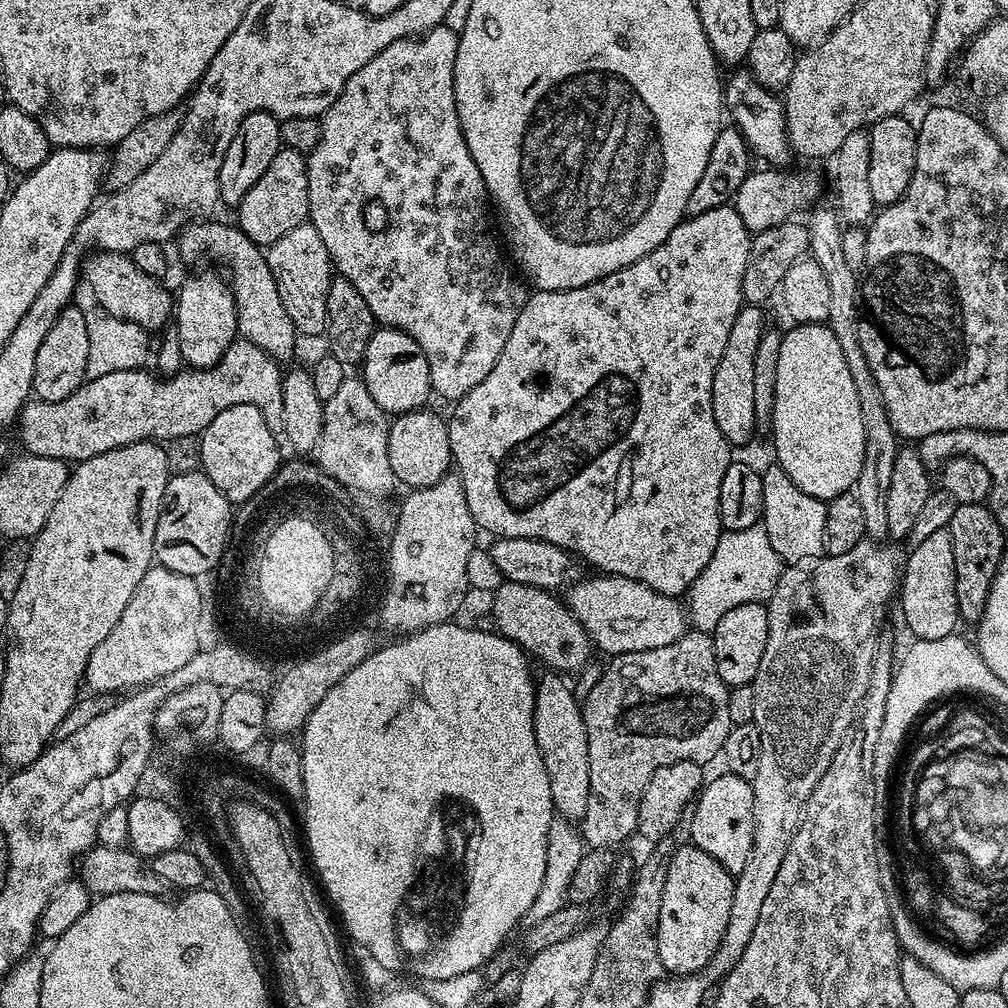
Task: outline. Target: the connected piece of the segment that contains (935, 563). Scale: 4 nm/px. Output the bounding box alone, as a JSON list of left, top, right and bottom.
[898,528,961,639]

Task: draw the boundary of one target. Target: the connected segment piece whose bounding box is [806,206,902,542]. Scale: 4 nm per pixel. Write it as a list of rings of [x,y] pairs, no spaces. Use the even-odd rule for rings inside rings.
[[[813,207],[812,217],[807,217],[806,220],[810,234],[808,247],[811,259],[816,260],[826,274],[826,282],[830,286],[830,314],[826,323],[834,338],[838,338],[838,346],[842,350],[842,355],[846,357],[846,367],[850,369],[850,375],[854,378],[854,391],[858,393],[858,406],[862,409],[864,453],[862,474],[858,474],[856,479],[854,495],[862,506],[862,518],[866,522],[865,537],[880,542],[888,536],[886,497],[890,491],[890,478],[894,474],[894,458],[900,453],[902,444],[894,426],[890,426],[890,418],[882,402],[882,390],[878,390],[878,382],[874,382],[870,362],[866,362],[866,354],[862,354],[862,342],[858,342],[860,282],[858,273],[849,267],[842,251],[842,221],[835,207],[820,207]]]

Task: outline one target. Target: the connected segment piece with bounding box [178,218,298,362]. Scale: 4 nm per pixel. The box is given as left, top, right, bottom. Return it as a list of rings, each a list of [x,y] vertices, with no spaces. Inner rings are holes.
[[[201,218],[193,223],[187,224],[185,228],[180,229],[178,233],[178,241],[180,240],[180,256],[185,260],[188,264],[196,264],[199,260],[213,260],[216,265],[221,269],[229,268],[232,271],[232,276],[230,275],[230,287],[232,293],[234,294],[234,298],[236,299],[236,317],[238,318],[238,333],[243,339],[249,340],[250,342],[254,342],[254,346],[262,346],[262,350],[266,350],[266,354],[270,354],[273,356],[278,362],[285,362],[284,360],[288,360],[292,356],[292,351],[296,348],[296,339],[298,339],[298,333],[296,331],[296,327],[294,326],[294,322],[290,318],[290,314],[286,314],[286,306],[282,306],[282,298],[278,294],[278,286],[276,285],[276,279],[274,278],[274,274],[270,270],[270,266],[268,265],[267,255],[262,251],[261,245],[255,244],[254,241],[250,239],[246,233],[243,232],[241,228],[239,228],[235,223],[232,224],[219,224],[218,221],[212,220],[216,218]]]

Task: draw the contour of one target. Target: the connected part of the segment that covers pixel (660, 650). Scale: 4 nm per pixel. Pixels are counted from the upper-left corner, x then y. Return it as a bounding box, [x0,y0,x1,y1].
[580,630,733,849]

